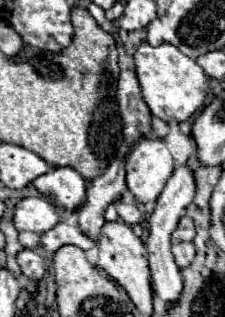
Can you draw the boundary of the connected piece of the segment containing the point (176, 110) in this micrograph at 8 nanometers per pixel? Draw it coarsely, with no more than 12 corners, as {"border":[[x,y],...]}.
{"border":[[173,44],[133,58],[153,116],[179,123],[203,108],[207,76]]}

